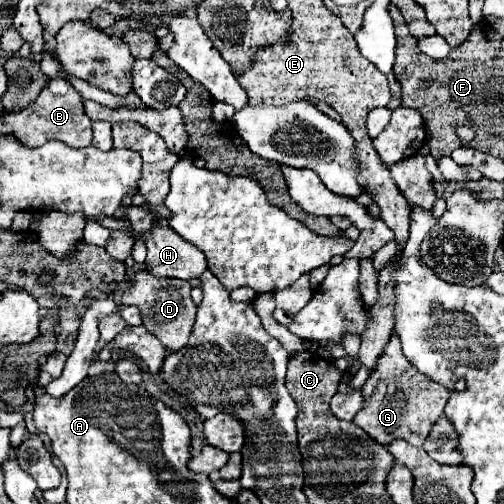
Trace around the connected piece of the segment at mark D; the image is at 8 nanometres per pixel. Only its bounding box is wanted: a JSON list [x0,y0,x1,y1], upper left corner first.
[123,270,197,352]

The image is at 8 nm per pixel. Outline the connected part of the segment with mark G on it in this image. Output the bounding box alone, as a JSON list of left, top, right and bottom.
[353,330,449,446]

